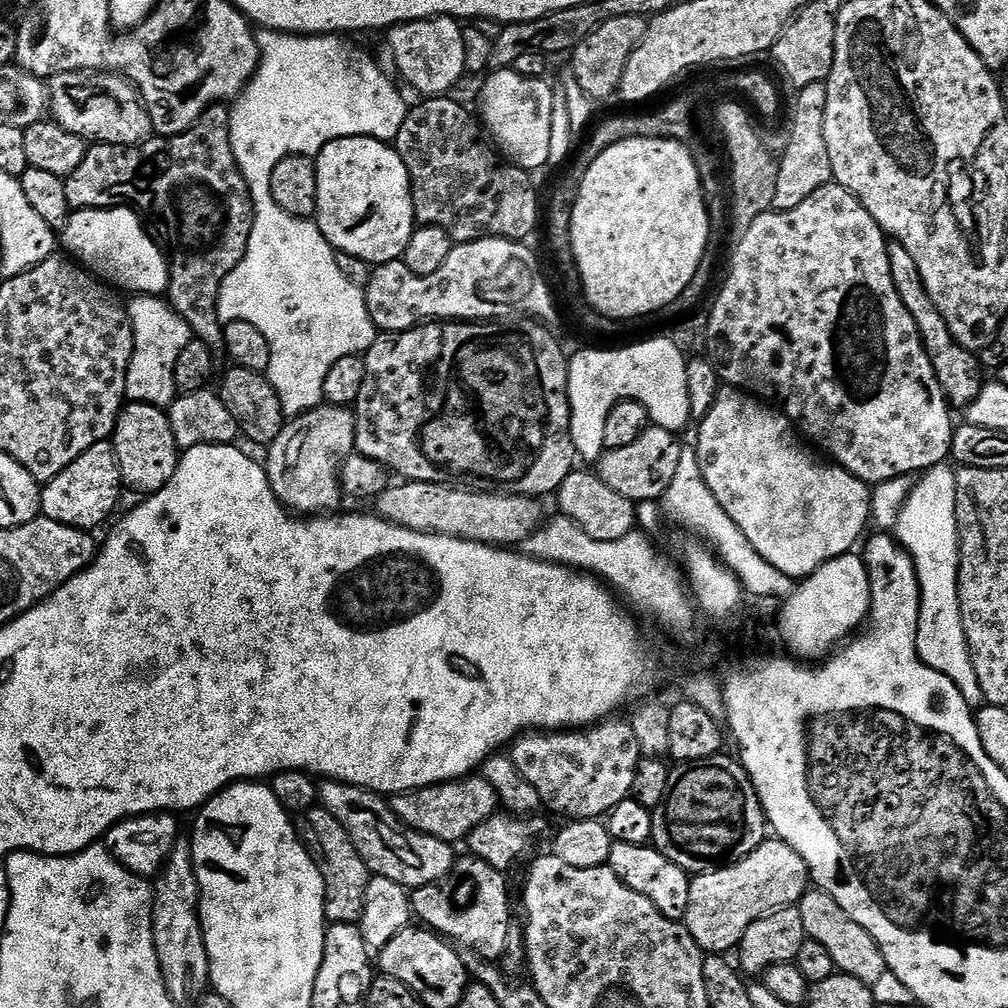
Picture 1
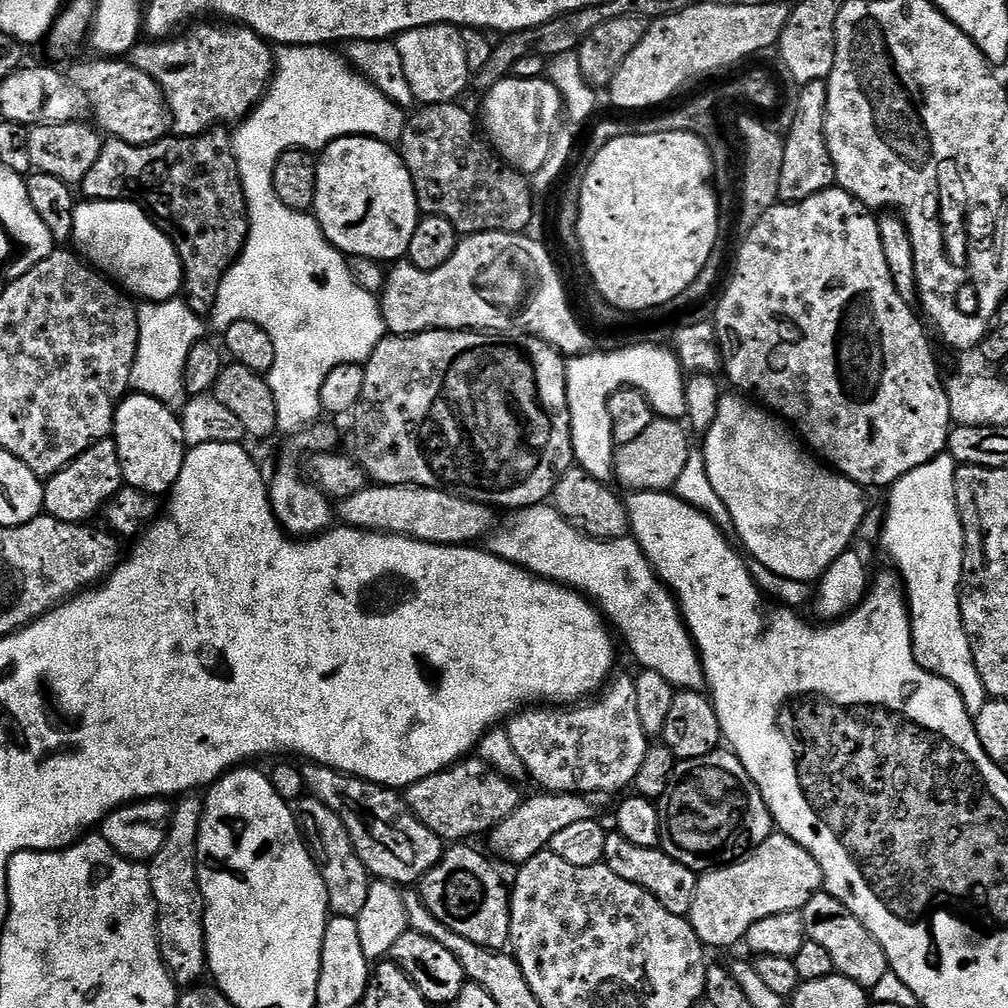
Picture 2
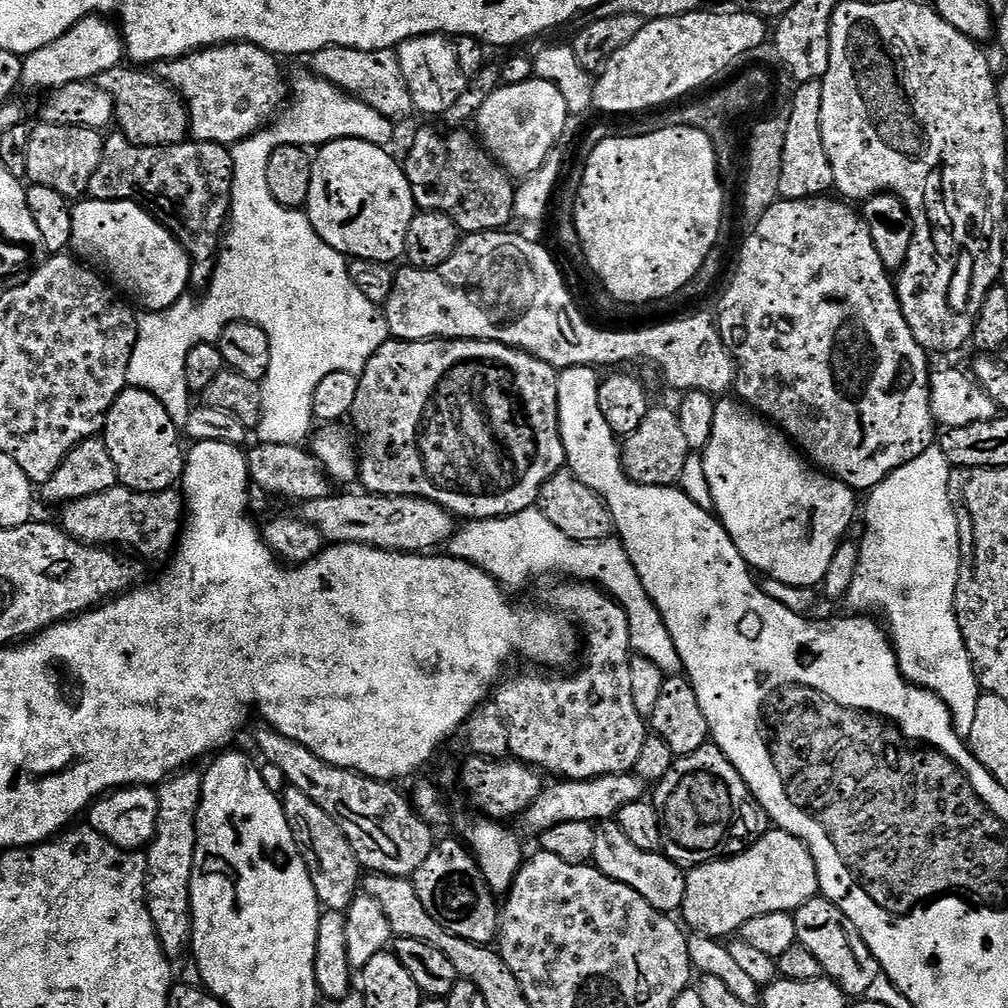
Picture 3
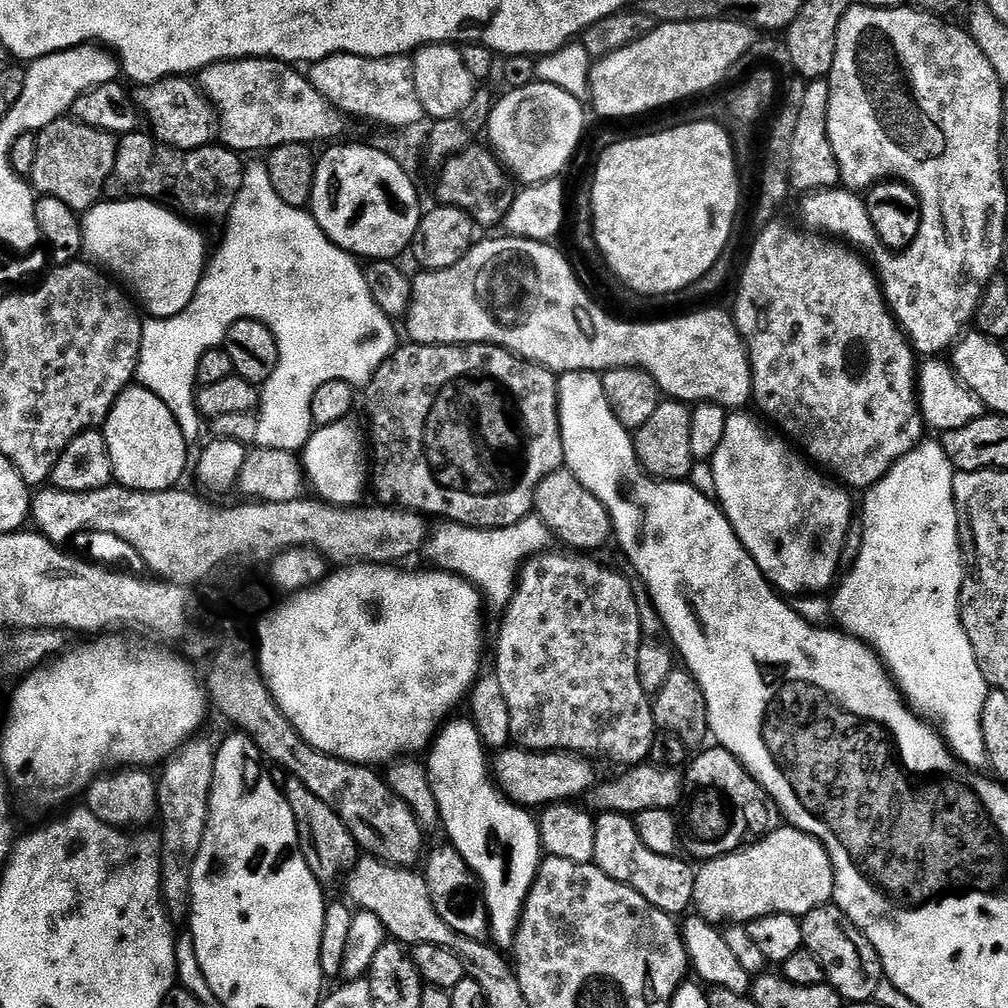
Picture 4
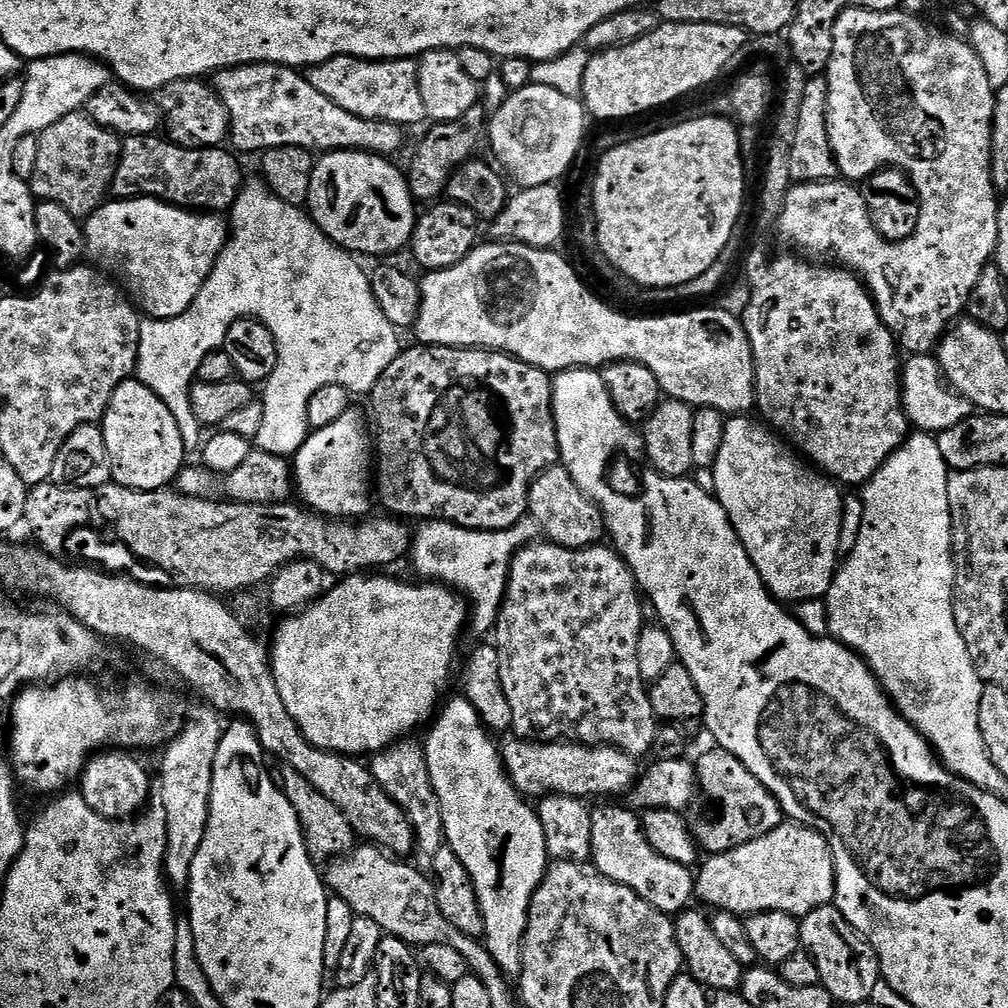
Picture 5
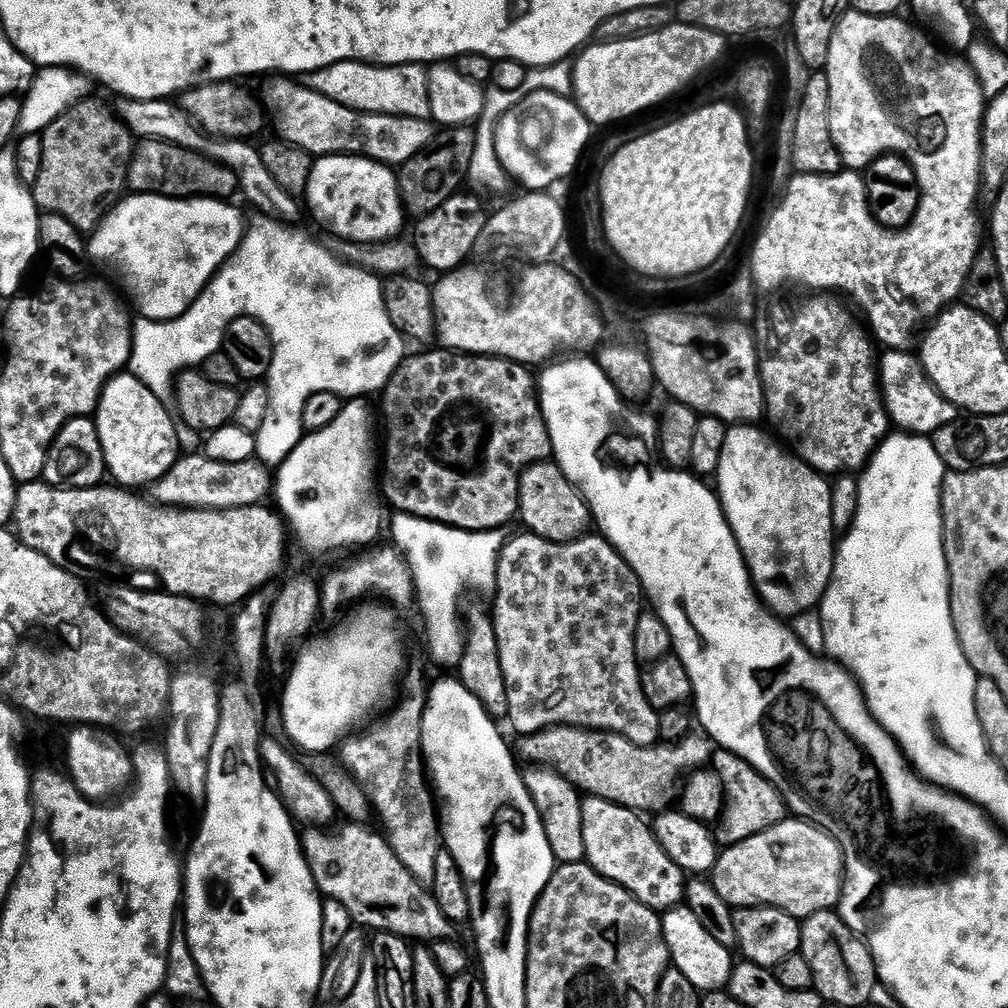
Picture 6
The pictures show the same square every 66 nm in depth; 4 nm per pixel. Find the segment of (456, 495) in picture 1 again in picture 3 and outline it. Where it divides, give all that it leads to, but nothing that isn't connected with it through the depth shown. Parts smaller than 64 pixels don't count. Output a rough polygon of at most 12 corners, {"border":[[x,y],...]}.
{"border":[[333,494],[303,505],[329,545],[428,554],[458,531],[429,500]]}

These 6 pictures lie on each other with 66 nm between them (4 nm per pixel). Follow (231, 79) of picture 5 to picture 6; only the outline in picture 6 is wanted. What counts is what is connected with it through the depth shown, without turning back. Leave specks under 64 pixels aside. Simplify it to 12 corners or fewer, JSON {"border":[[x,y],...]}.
{"border":[[288,78],[279,135],[313,156],[410,162],[428,120],[350,110]]}

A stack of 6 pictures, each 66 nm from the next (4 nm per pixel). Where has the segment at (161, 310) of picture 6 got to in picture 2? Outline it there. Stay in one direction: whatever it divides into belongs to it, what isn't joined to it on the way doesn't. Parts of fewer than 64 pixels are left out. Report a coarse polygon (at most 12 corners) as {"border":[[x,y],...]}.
{"border":[[131,200],[77,203],[71,243],[137,301],[174,300],[176,247]]}

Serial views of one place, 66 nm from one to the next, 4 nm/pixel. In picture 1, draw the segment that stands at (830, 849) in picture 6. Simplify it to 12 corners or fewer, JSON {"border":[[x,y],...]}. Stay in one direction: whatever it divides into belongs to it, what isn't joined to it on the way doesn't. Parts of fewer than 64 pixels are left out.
{"border":[[779,838],[693,875],[683,923],[708,954],[799,905],[806,862]]}

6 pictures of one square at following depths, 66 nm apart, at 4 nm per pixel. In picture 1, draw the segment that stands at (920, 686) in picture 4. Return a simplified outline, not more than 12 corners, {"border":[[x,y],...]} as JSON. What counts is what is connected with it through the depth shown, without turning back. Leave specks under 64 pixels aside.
{"border":[[956,474],[913,483],[894,535],[920,583],[916,653],[985,703],[962,626]]}

